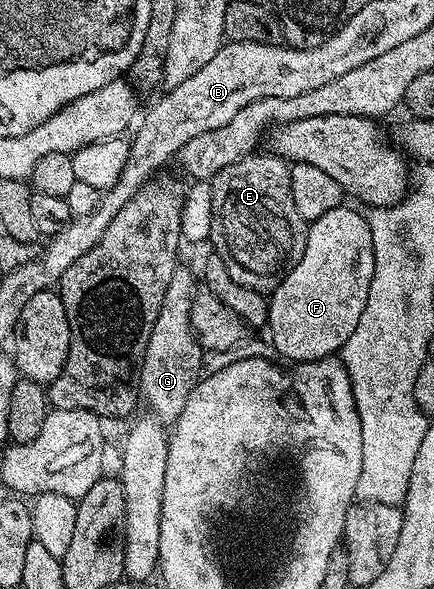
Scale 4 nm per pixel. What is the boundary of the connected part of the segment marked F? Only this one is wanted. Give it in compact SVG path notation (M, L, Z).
M347 204L330 208L318 220L310 223L306 236L306 248L302 260L290 268L286 280L271 291L268 298L267 333L272 333L272 346L281 354L281 359L289 363L313 362L323 358L339 355L344 349L346 340L354 328L358 328L358 319L362 308L366 308L366 296L370 296L370 280L374 276L374 236L370 224L363 213L351 210Z

